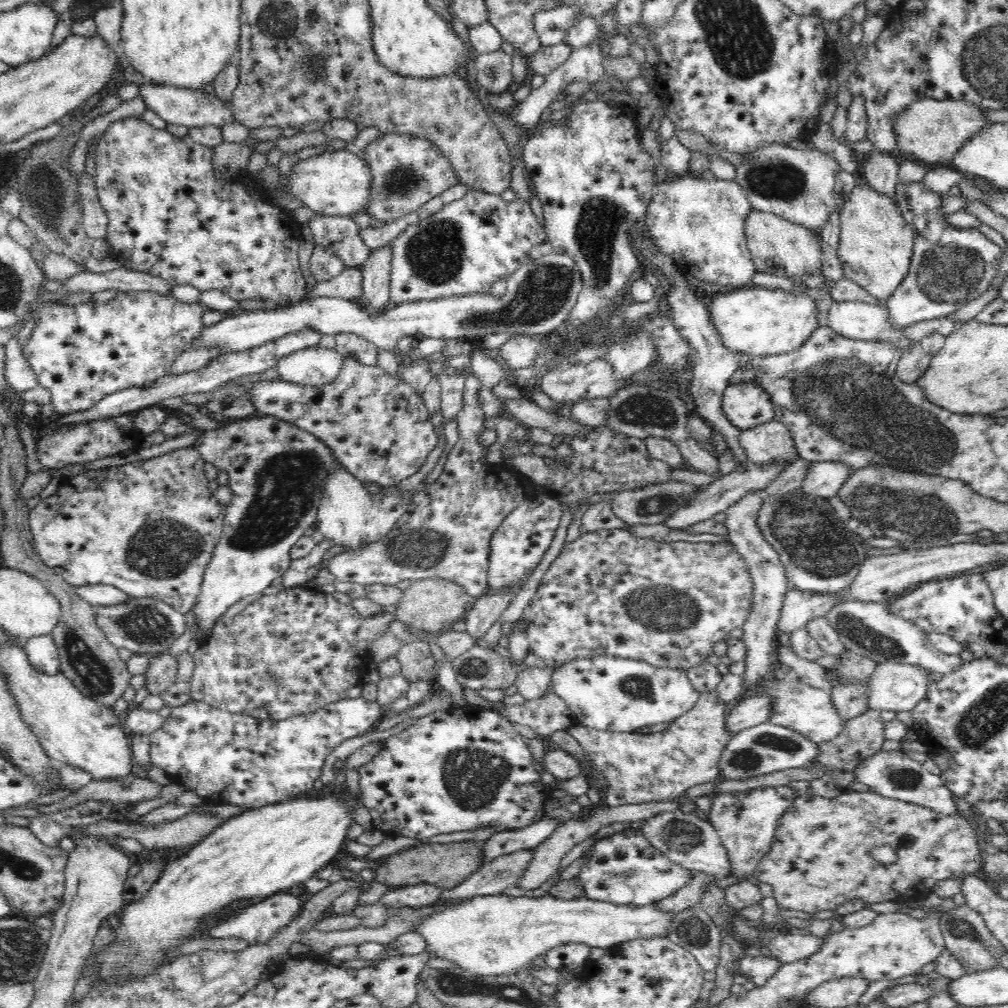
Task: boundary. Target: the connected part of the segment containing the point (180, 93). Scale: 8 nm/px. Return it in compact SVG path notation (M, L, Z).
M144 82L143 85L140 85L140 95L144 99L147 110L154 111L167 124L178 124L179 126L186 126L188 129L204 128L204 126L222 128L228 124L236 124L233 105L218 99L214 92L202 94L200 90Z

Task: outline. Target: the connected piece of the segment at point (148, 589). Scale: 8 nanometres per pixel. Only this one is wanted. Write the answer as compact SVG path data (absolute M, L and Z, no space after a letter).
M190 445L181 446L179 449L171 450L166 454L129 462L120 466L100 468L96 470L83 470L70 478L59 479L59 484L55 493L42 498L41 501L29 511L29 526L33 535L33 544L36 548L37 556L44 562L44 565L52 568L56 575L64 581L70 583L72 587L82 587L87 585L109 585L126 592L130 597L153 597L169 606L177 612L188 613L198 604L198 596L201 594L201 587L205 569L213 558L215 547L220 541L224 527L224 512L226 505L220 505L216 496L208 488L208 478L204 474L205 460L201 454Z

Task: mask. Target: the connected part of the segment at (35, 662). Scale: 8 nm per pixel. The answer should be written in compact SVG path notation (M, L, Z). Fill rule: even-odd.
M53 633L32 637L23 641L28 661L39 672L49 676L60 674L59 652L54 642Z

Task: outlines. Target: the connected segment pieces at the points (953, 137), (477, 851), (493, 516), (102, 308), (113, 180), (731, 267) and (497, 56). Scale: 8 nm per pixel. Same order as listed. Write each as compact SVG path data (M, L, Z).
M920 100L912 103L894 120L894 133L898 137L894 153L902 159L907 158L923 165L949 165L971 136L984 126L990 126L983 116L984 111L976 104L961 100Z
M476 840L446 844L421 843L383 858L383 863L374 870L375 880L392 888L420 883L433 884L441 889L456 888L480 868L484 843L485 841L478 843Z
M468 371L465 387L463 390L464 406L456 418L459 436L455 445L451 448L450 452L448 452L443 472L438 477L438 479L427 485L423 491L420 491L418 494L416 494L416 496L414 496L414 498L411 500L411 503L408 505L407 511L398 519L398 524L392 528L391 532L388 532L388 536L384 536L382 540L378 540L378 542L374 542L374 544L360 546L356 548L354 552L340 552L340 554L336 554L334 558L328 560L328 562L326 560L322 561L322 564L324 564L328 571L334 575L335 581L354 582L354 584L361 584L366 588L369 586L369 584L376 583L396 585L398 582L402 582L404 580L412 582L423 579L445 579L459 584L460 587L464 589L466 594L468 594L468 597L470 597L473 601L478 600L483 595L485 595L488 590L487 573L489 570L489 557L491 554L491 539L494 537L494 534L500 527L500 524L503 524L504 519L514 510L514 508L518 508L518 506L520 506L524 500L530 498L530 494L534 492L534 483L528 479L528 477L524 477L520 471L517 471L514 468L510 468L508 466L505 467L504 464L486 464L484 461L482 461L486 456L486 445L482 443L482 434L484 432L484 421L487 418L486 415L484 415L484 411L482 411L482 407L480 407L480 399L478 399L478 392L480 392L481 386L482 383L480 383L480 379L474 376L473 372Z
M144 290L142 292L119 292L115 298L110 299L106 303L89 301L85 304L77 304L74 306L60 305L52 301L46 303L42 308L38 308L38 314L30 318L33 320L34 329L30 339L23 346L23 355L27 358L32 370L37 376L40 386L48 388L51 392L51 404L53 406L53 412L58 414L67 415L73 412L88 410L92 408L100 399L103 399L107 394L132 387L144 387L146 383L155 382L162 376L170 375L170 366L172 362L178 358L188 348L188 344L194 341L201 332L204 330L204 324L202 323L202 316L204 316L204 307L199 301L188 303L181 302L180 300L172 297L172 295L164 296L157 292L150 292Z
M140 117L122 118L122 120L116 120L108 126L97 143L94 158L98 199L108 217L105 240L110 244L110 258L118 260L122 267L162 277L171 285L192 284L200 291L220 290L238 301L267 299L274 300L278 304L288 302L294 304L304 300L308 287L299 264L299 240L294 236L294 230L292 230L291 215L282 207L271 203L269 192L262 186L262 182L258 178L250 180L243 178L243 175L241 175L234 180L230 180L230 182L215 178L214 163L212 163L214 158L213 148L198 144L189 135L175 138L165 129L156 130L150 124L141 120Z
M687 172L684 176L676 176L666 183L656 186L651 204L647 206L644 222L648 228L650 239L658 250L675 261L677 269L685 274L706 282L717 282L725 286L726 291L750 286L756 272L755 263L749 248L744 230L745 220L751 213L750 205L744 190L734 181L717 179L705 180Z
M504 50L480 54L474 62L478 85L488 94L501 95L512 82L512 57Z

